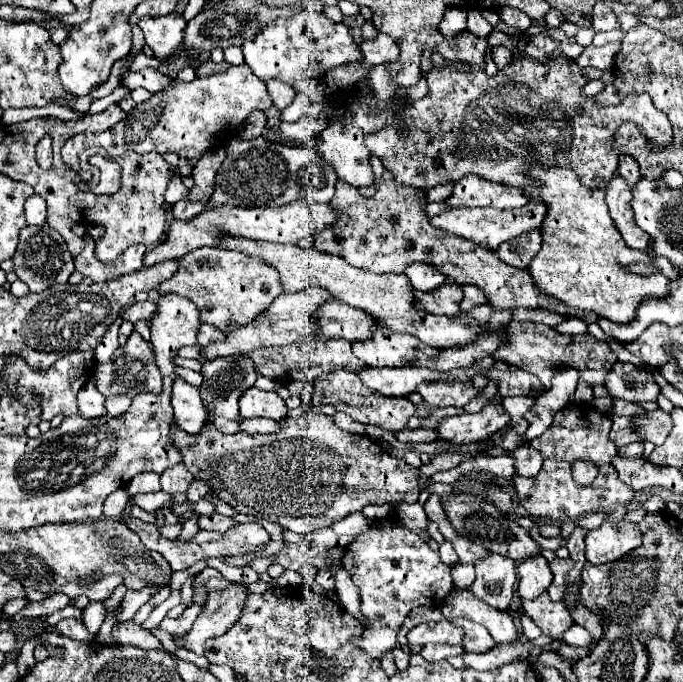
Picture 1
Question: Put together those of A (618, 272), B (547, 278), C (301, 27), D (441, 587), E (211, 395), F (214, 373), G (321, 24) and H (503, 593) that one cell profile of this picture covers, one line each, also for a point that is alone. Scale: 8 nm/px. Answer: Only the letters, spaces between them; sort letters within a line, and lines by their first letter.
A B
C G
D
E F
H

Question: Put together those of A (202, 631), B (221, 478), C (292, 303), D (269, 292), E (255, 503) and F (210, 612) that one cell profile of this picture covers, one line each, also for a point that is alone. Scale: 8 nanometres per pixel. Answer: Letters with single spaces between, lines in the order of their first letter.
A F
B E
C
D

